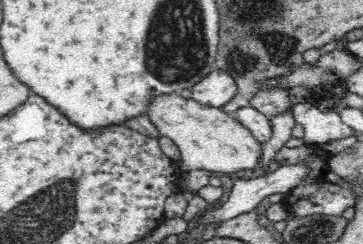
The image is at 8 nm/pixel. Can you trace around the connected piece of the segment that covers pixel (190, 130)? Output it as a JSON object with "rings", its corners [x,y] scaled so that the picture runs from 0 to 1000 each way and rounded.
{"rings":[[[485,377],[421,398],[402,475],[444,561],[477,578],[496,611],[488,680],[499,709],[562,693],[590,713],[658,717],[672,693],[697,693],[722,627],[722,590],[675,516],[658,512],[642,471],[620,467],[606,443],[556,430],[529,402],[510,406]]]}

